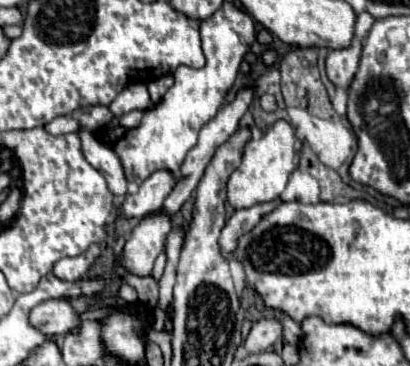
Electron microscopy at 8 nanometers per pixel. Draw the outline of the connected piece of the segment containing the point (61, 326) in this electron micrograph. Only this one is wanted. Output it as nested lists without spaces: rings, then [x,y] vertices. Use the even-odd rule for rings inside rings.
[[[50,299],[30,311],[30,325],[48,337],[54,337],[76,329],[80,325],[80,317],[66,301]]]

